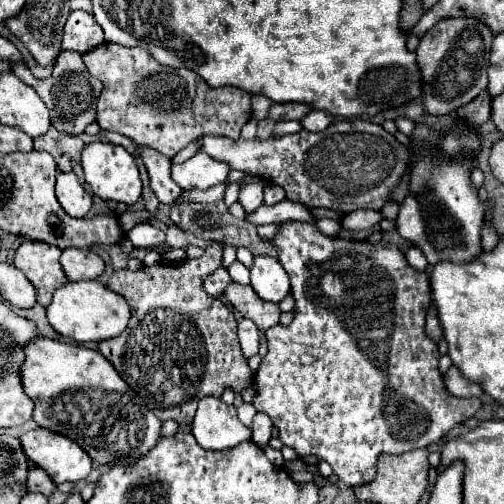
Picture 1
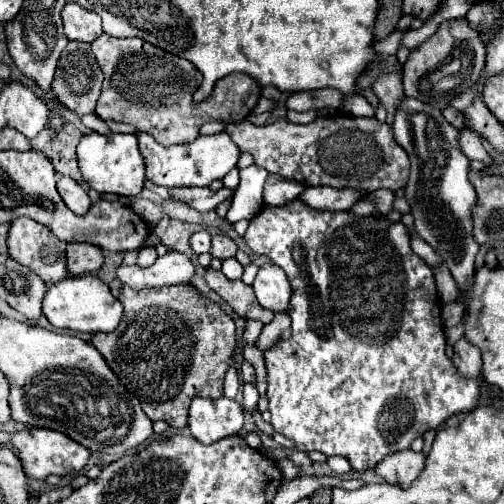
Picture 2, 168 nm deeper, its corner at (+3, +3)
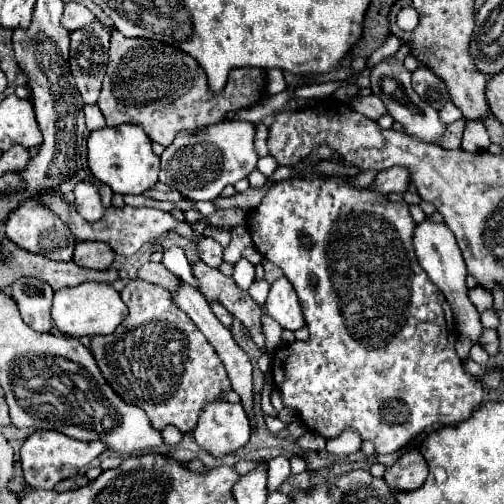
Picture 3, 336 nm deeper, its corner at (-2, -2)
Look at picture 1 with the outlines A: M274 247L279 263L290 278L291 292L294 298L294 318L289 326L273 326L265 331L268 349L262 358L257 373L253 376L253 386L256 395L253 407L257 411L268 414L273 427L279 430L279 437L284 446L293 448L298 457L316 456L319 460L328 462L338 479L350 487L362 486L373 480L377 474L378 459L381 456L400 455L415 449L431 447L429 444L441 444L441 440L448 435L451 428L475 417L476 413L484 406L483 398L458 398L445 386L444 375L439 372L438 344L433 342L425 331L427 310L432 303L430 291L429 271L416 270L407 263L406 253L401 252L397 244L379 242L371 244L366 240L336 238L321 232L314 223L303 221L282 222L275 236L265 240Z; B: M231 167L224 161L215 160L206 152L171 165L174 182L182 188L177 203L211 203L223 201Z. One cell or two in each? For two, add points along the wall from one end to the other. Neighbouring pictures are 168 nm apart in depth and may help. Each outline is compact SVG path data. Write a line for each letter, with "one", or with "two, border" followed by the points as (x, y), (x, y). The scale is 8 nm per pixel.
A: one
B: two, border (226, 183), (216, 183), (203, 190), (193, 188), (182, 191)

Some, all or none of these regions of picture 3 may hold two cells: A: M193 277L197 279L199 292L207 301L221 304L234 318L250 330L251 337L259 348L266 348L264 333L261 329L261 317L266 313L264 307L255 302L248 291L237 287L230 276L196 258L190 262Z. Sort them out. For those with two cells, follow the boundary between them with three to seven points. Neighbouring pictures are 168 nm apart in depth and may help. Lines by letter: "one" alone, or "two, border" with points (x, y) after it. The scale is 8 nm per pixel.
A: one

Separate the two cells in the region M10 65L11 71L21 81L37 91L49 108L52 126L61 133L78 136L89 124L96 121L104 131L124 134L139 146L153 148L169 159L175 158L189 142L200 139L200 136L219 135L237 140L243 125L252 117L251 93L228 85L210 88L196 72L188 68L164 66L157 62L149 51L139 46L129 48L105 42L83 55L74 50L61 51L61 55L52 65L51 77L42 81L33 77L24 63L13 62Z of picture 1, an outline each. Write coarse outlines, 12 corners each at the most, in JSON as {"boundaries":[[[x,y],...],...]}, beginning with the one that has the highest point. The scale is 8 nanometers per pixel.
{"boundaries":[[[144,48],[82,55],[96,122],[172,159],[237,140],[252,95]],[[61,51],[51,77],[33,77],[24,63],[11,71],[32,86],[52,126],[78,136],[96,121],[104,83],[81,53]]]}

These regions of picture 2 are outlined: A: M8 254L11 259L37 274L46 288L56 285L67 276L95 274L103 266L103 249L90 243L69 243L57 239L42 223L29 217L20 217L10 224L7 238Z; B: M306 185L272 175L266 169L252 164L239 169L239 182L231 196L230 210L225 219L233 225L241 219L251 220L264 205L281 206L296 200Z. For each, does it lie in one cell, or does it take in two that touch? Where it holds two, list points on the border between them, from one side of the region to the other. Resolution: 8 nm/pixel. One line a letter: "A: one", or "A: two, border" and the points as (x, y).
A: two, border (67, 244), (64, 255), (66, 270), (69, 275)
B: two, border (269, 174), (264, 181), (262, 189), (263, 202), (265, 204)

